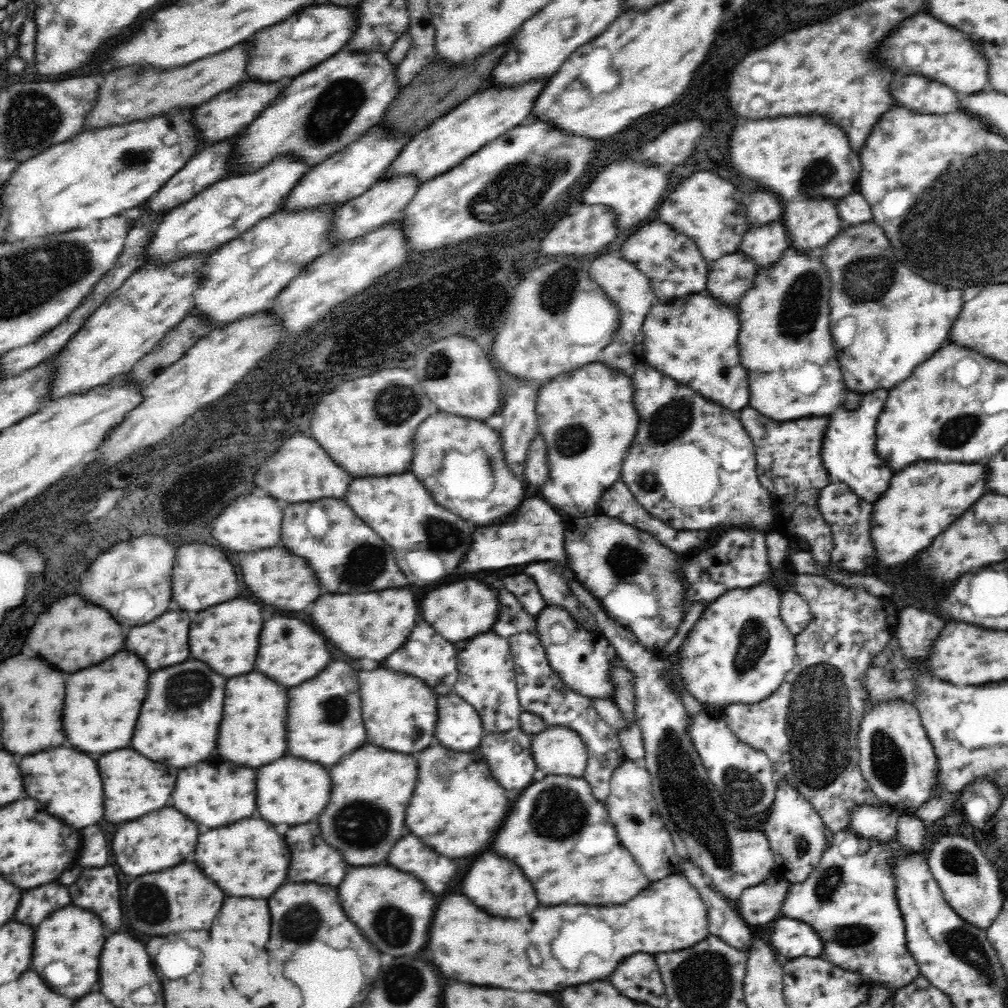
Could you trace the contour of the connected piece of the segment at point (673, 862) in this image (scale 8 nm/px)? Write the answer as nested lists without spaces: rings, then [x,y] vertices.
[[[626,760],[613,772],[611,791],[604,803],[620,843],[632,852],[646,879],[654,882],[677,874],[679,864],[675,845],[670,830],[659,815],[657,800],[651,791],[651,778],[643,763]]]

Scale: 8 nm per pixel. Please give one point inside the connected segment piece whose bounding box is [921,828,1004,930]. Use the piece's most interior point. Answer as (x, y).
(971, 884)

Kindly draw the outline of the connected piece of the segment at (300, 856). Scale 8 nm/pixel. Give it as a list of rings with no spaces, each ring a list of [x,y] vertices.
[[[300,824],[294,826],[286,832],[288,836],[288,848],[292,848],[292,868],[288,872],[290,880],[300,882],[300,880],[308,880],[308,882],[318,882],[318,884],[330,884],[330,886],[338,886],[342,882],[342,878],[346,876],[348,864],[344,862],[342,854],[328,846],[322,836],[320,836],[320,828],[318,824]]]

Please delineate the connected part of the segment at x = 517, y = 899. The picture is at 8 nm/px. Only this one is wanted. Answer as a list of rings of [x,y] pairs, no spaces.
[[[482,854],[468,870],[462,882],[462,890],[470,900],[476,900],[480,908],[492,912],[494,916],[526,916],[538,906],[536,892],[524,872],[514,862],[498,854]]]

